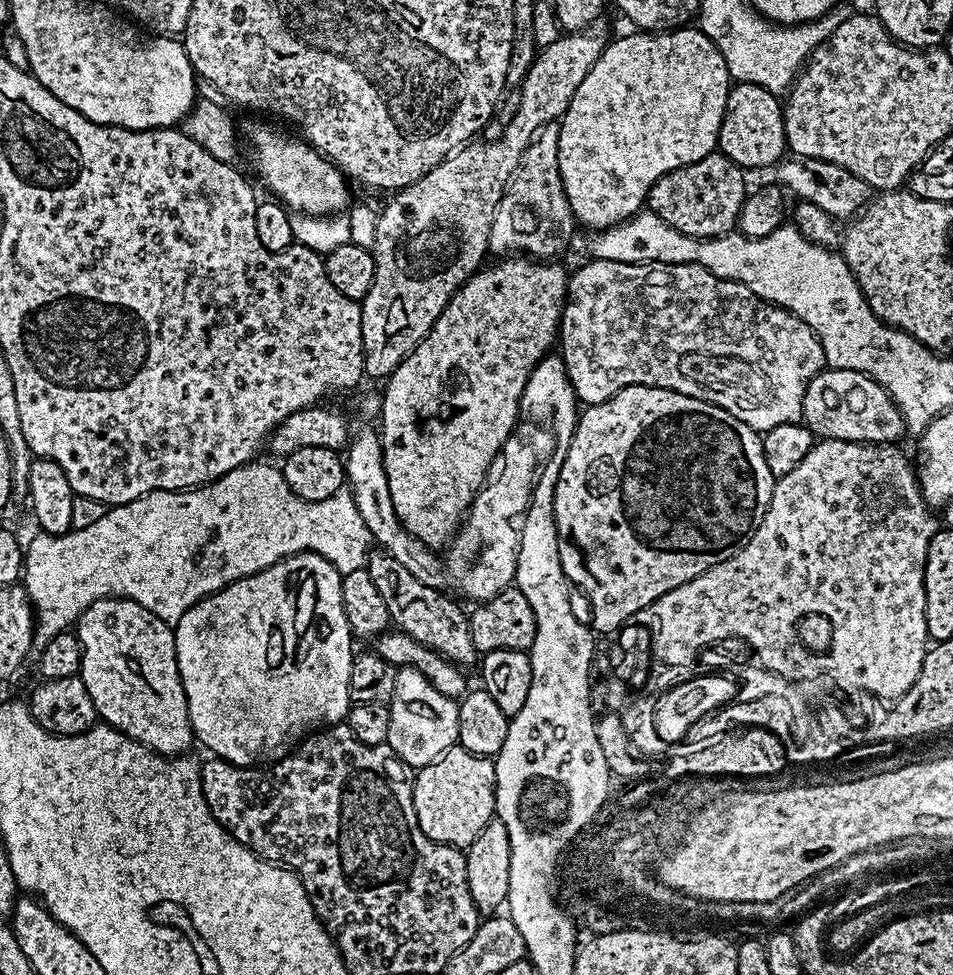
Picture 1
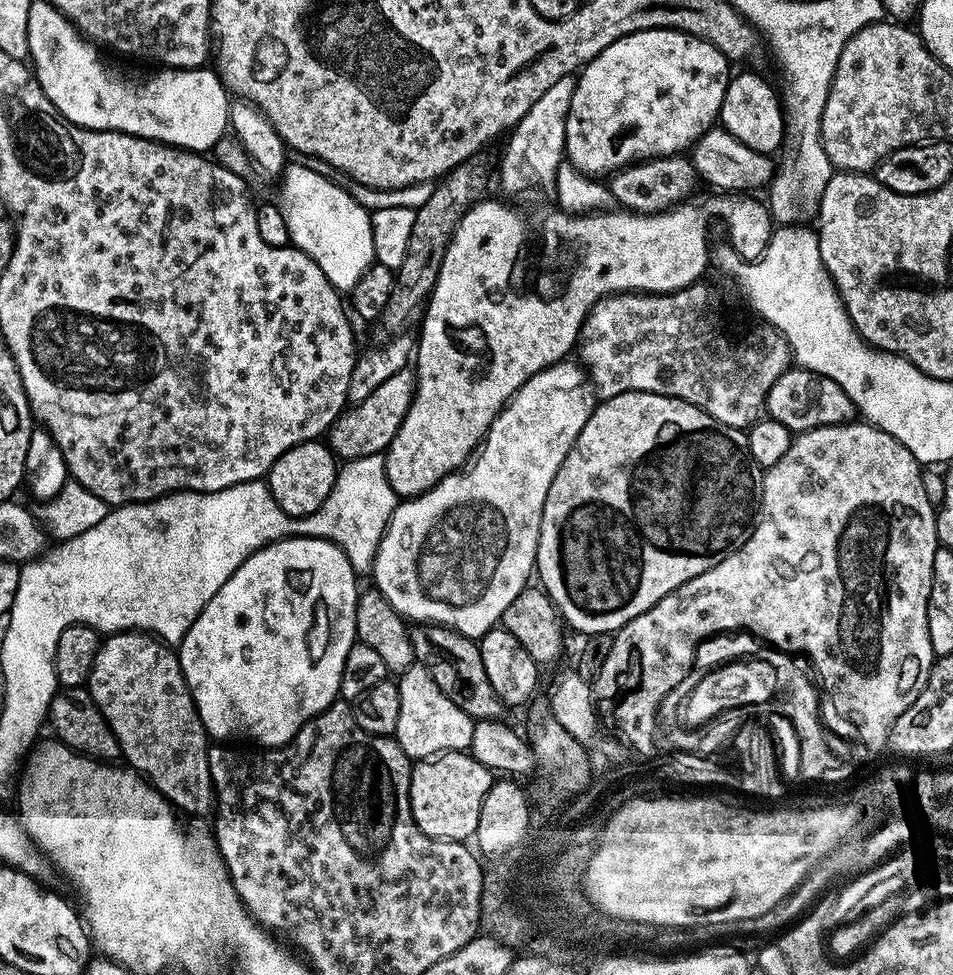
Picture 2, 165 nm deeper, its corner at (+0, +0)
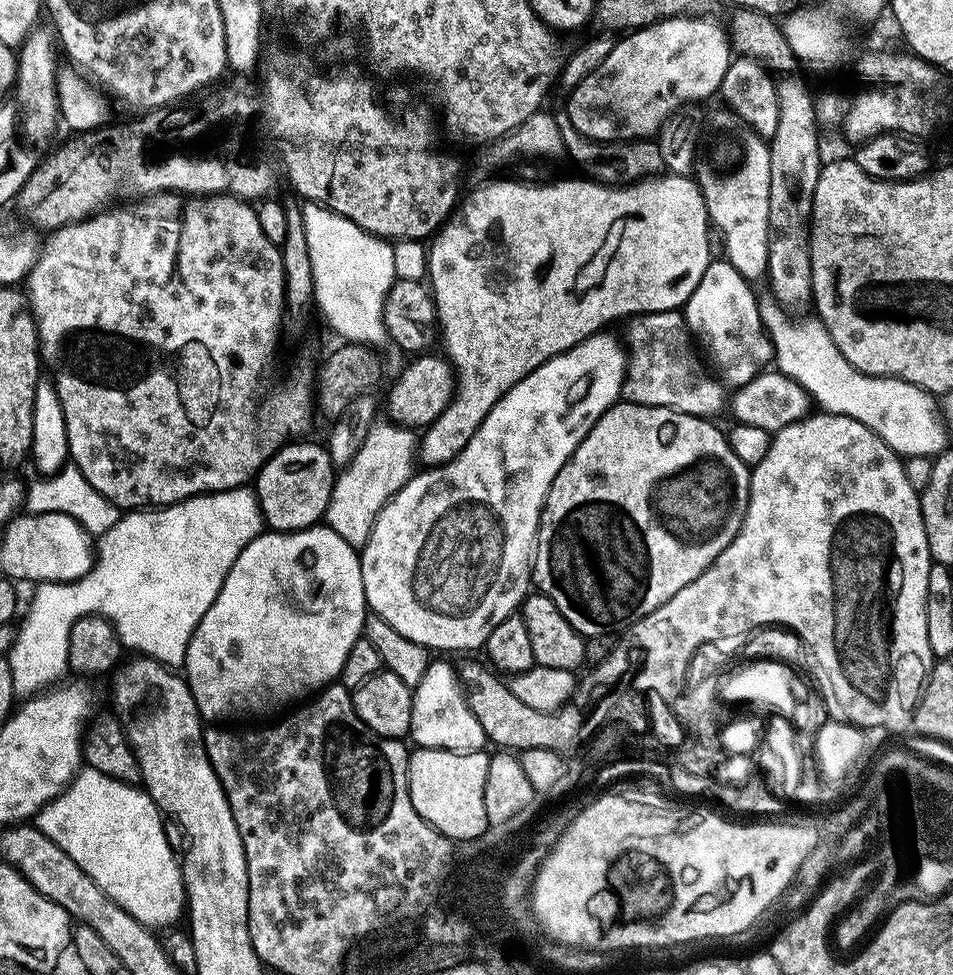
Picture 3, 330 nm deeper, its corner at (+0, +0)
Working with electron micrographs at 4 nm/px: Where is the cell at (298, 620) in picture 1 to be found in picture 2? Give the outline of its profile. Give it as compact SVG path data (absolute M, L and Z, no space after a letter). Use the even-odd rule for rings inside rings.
M289 536L277 540L274 544L267 544L265 548L243 560L234 570L234 574L222 586L214 598L196 616L196 621L189 626L188 632L178 645L180 668L188 683L192 701L204 723L204 731L216 742L236 742L232 740L248 739L261 744L264 750L279 750L296 738L302 726L312 720L319 712L325 712L331 704L335 704L340 695L340 679L342 666L346 666L346 654L350 654L350 646L357 643L356 639L356 588L358 574L350 566L346 554L337 544L328 540L317 540L315 536Z

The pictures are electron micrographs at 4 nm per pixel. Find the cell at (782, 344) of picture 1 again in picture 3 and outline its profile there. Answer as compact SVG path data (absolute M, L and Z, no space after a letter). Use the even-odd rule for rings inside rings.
M679 311L640 314L629 324L632 324L628 328L629 341L627 340L630 357L626 366L622 393L625 401L659 408L672 408L675 412L685 412L691 416L705 418L715 417L715 412L723 404L725 407L726 396L724 400L723 392L725 389L719 379L710 375L705 361L703 359L700 361L696 357L696 352L692 349L693 337Z

